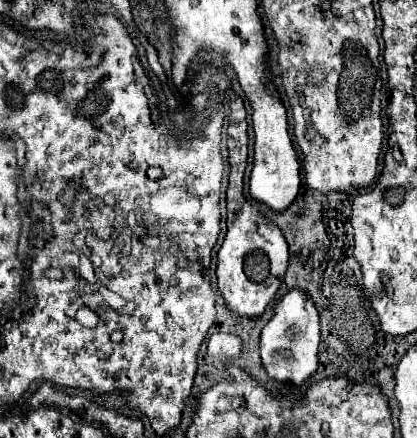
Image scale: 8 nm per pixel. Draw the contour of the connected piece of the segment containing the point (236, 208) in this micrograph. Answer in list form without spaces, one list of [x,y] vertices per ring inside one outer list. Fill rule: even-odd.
[[[234,93],[228,95],[230,107],[230,123],[228,123],[228,161],[230,161],[230,177],[228,177],[228,191],[226,191],[226,207],[228,207],[228,233],[218,251],[218,291],[226,303],[226,307],[236,317],[258,317],[266,311],[268,303],[274,299],[284,273],[288,269],[288,245],[280,229],[262,219],[256,207],[252,207],[242,193],[242,177],[248,159],[248,123],[246,123],[246,109],[240,97]],[[246,265],[252,269],[252,277],[246,275]]]

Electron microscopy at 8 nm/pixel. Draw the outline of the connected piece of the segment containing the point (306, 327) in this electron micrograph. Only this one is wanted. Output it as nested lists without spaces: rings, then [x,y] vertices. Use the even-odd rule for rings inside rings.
[[[292,289],[276,303],[274,317],[266,323],[266,327],[260,333],[260,357],[266,375],[276,383],[302,385],[318,371],[318,343],[318,311],[306,293]]]

